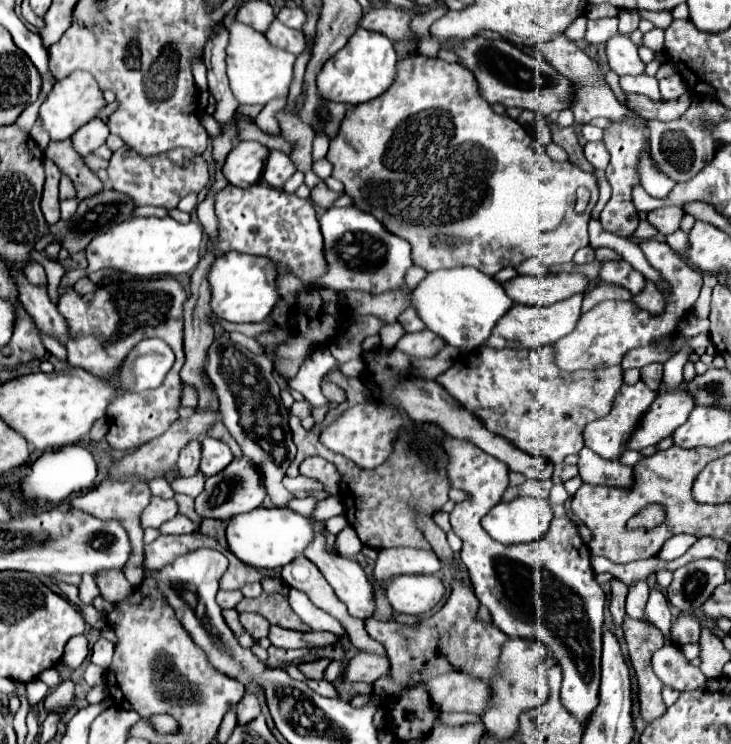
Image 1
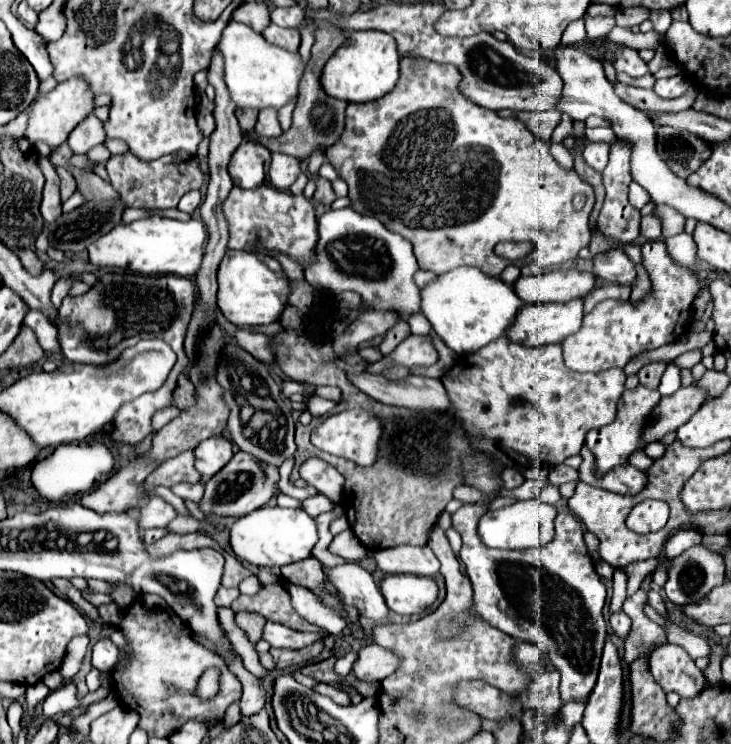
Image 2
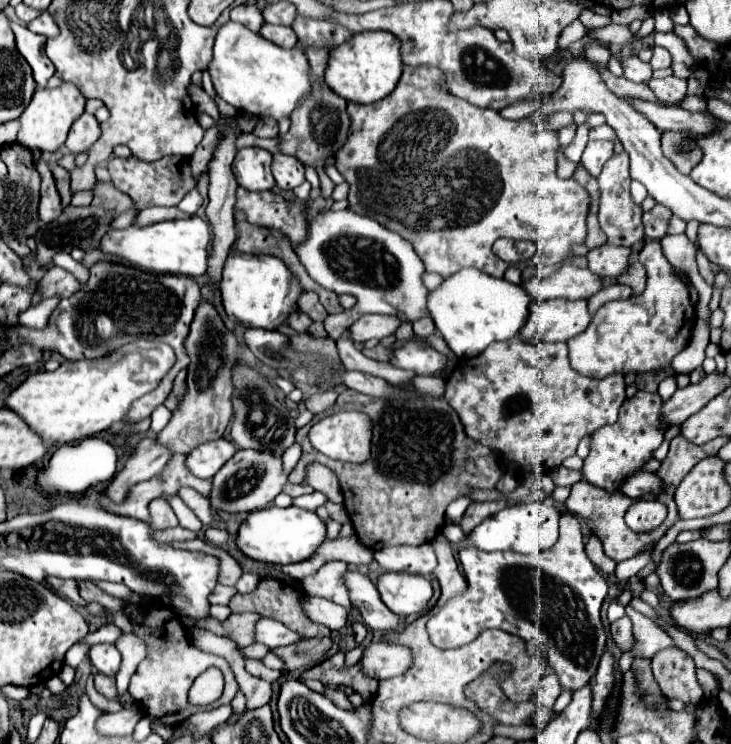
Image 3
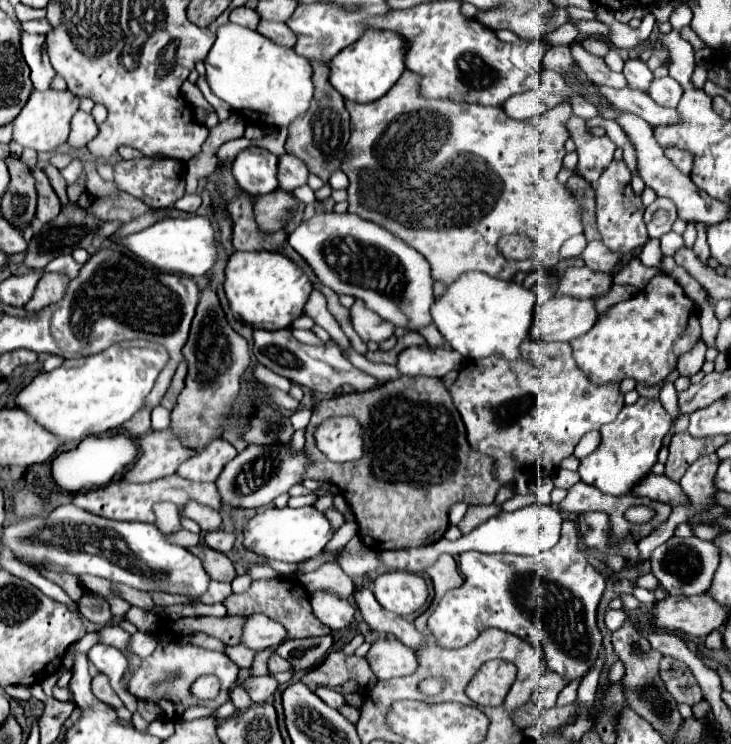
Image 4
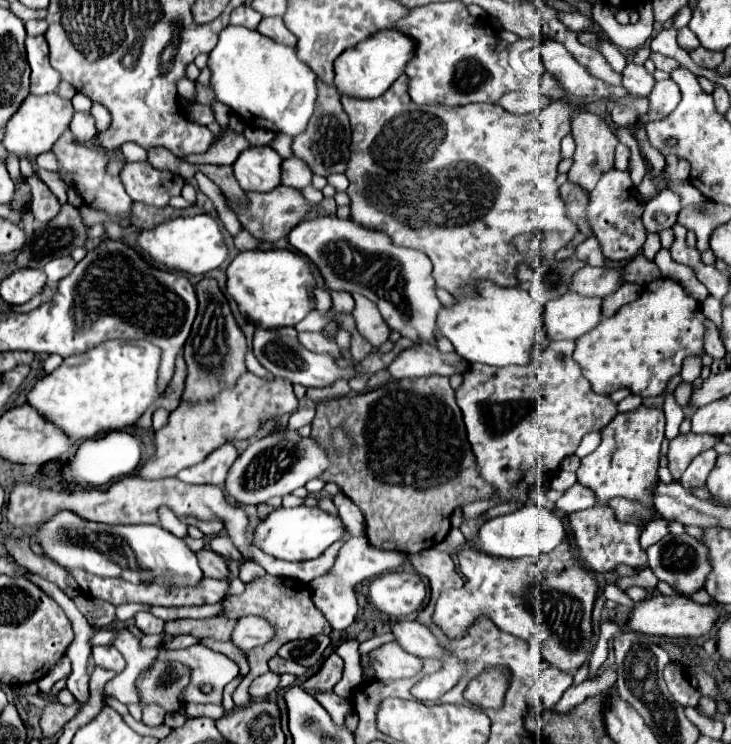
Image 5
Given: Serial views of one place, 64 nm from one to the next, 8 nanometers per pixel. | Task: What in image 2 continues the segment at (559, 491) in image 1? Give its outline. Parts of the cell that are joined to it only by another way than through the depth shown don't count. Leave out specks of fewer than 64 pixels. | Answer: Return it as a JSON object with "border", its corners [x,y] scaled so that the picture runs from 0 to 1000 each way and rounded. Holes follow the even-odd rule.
{"border":[[[750,652],[740,660],[736,671],[741,672],[741,675],[759,679],[767,671],[765,656],[758,652]]]}

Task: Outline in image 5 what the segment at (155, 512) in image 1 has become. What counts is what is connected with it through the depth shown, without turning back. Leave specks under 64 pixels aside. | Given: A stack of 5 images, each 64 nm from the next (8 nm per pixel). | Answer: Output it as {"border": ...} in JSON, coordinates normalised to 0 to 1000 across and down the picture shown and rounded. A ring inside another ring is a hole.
{"border":[[[219,683],[219,707],[244,723],[257,720],[257,704],[249,702],[233,683]]]}

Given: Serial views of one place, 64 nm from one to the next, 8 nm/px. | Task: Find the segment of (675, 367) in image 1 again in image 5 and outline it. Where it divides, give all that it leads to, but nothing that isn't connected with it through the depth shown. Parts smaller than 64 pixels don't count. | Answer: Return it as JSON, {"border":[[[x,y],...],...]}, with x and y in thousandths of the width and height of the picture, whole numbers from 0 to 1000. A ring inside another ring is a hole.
{"border":[[[911,532],[908,540],[908,556],[911,556],[911,589],[919,591],[919,583],[930,583],[930,567],[936,565],[936,551],[922,540],[922,532]]]}

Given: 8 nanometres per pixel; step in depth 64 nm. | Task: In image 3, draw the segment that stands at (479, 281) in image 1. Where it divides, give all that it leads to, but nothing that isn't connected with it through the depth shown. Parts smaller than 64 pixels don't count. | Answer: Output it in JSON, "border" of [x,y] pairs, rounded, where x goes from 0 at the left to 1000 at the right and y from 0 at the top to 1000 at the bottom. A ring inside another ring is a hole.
{"border":[[[635,360],[610,374],[605,384],[585,398],[585,417],[596,435],[596,444],[607,452],[616,470],[635,478],[654,478],[676,460],[695,460],[711,452],[725,419],[728,398],[695,376],[668,371],[654,360]]]}

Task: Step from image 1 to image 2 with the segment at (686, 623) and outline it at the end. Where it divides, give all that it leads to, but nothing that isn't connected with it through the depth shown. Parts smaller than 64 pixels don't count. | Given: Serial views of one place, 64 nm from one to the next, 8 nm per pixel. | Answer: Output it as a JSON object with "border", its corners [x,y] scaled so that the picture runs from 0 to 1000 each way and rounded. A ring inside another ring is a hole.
{"border":[[[910,866],[889,880],[889,903],[908,930],[925,930],[930,938],[947,938],[963,925],[960,901],[925,866]]]}

